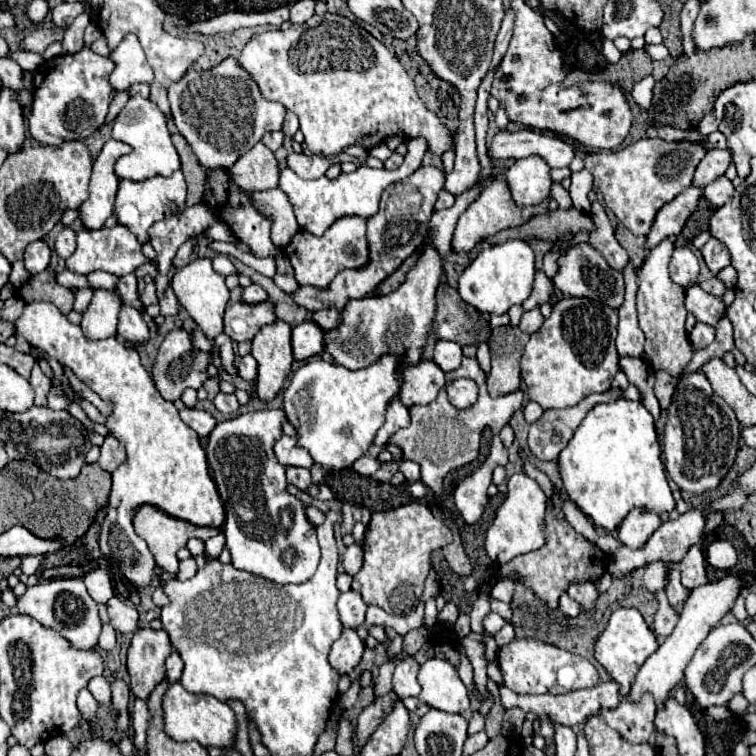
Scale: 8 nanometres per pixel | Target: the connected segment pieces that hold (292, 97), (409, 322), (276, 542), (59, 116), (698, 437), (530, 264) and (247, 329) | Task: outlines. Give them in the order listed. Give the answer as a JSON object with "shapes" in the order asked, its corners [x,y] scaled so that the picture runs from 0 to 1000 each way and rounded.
{"shapes":[[[[435,16],[430,21],[417,19],[403,32],[388,32],[382,40],[358,40],[335,48],[321,63],[316,85],[332,98],[353,132],[366,132],[396,153],[398,175],[403,177],[403,193],[414,204],[443,206],[454,201],[459,190],[478,190],[491,198],[517,177],[528,183],[560,180],[567,190],[567,198],[575,204],[586,204],[591,196],[597,196],[599,183],[594,172],[583,167],[578,153],[560,140],[549,122],[546,106],[533,93],[525,74],[483,37],[456,21]]],[[[562,320],[549,352],[538,360],[536,373],[515,389],[488,389],[475,397],[464,397],[448,410],[451,426],[440,437],[430,439],[430,466],[456,487],[483,487],[501,476],[509,466],[533,468],[533,481],[552,481],[570,439],[575,418],[575,384],[583,373],[586,344],[570,320]]],[[[372,540],[364,542],[345,542],[345,545],[327,545],[313,553],[298,556],[295,566],[282,566],[276,574],[274,587],[274,608],[282,619],[284,640],[290,648],[290,656],[298,667],[298,693],[295,704],[300,712],[300,725],[308,738],[308,749],[316,754],[324,754],[329,759],[361,767],[366,772],[401,772],[414,762],[422,746],[422,714],[417,696],[409,690],[403,680],[403,667],[380,651],[380,635],[377,635],[377,616],[369,614],[364,606],[361,590],[364,582],[374,577],[372,561],[380,556],[377,545]]],[[[118,61],[99,71],[81,71],[57,82],[44,98],[44,146],[38,156],[41,180],[57,193],[78,193],[86,185],[115,185],[142,156],[155,119],[144,111],[152,82],[126,71]]],[[[930,492],[901,497],[882,540],[882,561],[877,569],[877,603],[885,632],[898,643],[906,664],[917,656],[951,646],[972,611],[978,585],[978,558],[967,537],[951,526]]],[[[671,317],[639,328],[628,344],[607,365],[607,389],[610,394],[631,407],[634,413],[668,415],[679,402],[689,402],[705,384],[708,368],[708,336],[694,317]]],[[[356,397],[345,402],[313,399],[306,402],[298,413],[298,442],[311,452],[327,452],[335,450],[345,431],[361,429],[364,423],[364,402],[358,402]]]]}

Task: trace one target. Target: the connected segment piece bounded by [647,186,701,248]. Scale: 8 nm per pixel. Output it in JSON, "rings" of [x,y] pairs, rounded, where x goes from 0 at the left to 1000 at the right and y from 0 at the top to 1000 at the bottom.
{"rings":[[[914,246],[906,254],[901,254],[893,265],[880,270],[880,275],[874,275],[874,280],[869,283],[869,291],[864,294],[861,310],[856,312],[856,328],[869,325],[882,312],[896,312],[906,299],[909,288],[922,278],[925,262],[927,251]]]}

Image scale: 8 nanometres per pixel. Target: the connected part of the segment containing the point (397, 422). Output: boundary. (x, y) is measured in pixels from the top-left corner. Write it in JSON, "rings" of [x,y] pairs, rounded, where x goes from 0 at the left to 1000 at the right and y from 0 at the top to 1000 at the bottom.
{"rings":[[[522,526],[522,529],[517,529],[515,537],[512,537],[509,561],[499,569],[499,577],[496,577],[493,587],[501,590],[501,593],[512,590],[515,579],[517,579],[528,566],[536,566],[536,563],[541,563],[541,545],[538,545],[538,540],[530,534],[530,529]]]}

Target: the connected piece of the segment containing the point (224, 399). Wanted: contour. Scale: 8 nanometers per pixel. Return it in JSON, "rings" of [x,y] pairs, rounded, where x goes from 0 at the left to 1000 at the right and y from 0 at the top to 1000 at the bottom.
{"rings":[[[290,519],[282,532],[284,532],[284,540],[287,540],[290,545],[295,545],[295,548],[308,548],[308,545],[316,542],[316,532],[313,532],[313,526],[311,526],[308,521],[295,521],[295,519]]]}

